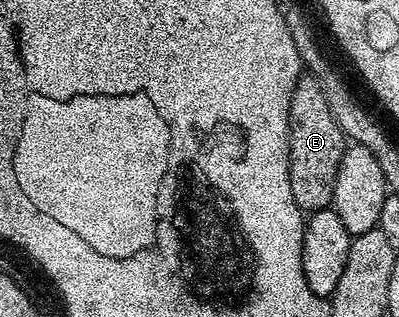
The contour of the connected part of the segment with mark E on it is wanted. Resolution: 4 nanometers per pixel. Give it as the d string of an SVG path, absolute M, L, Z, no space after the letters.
M300 75L291 99L291 161L289 162L289 186L293 190L293 199L305 214L320 212L322 208L331 208L333 202L333 186L337 182L337 170L341 166L345 137L337 126L330 110L330 102L315 76Z

